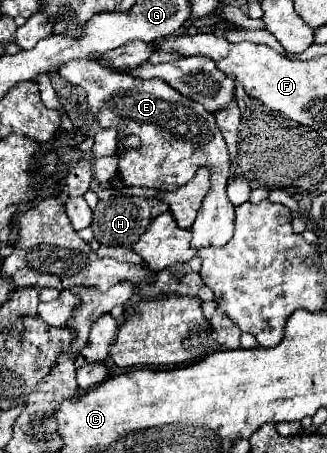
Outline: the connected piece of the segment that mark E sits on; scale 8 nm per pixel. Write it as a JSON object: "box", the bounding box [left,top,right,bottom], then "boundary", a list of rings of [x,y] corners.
{"box":[58,60,234,250],"boundary":[[[78,60],[78,62],[66,62],[62,70],[58,70],[62,78],[68,82],[74,82],[82,86],[88,92],[88,108],[90,114],[94,114],[102,128],[116,128],[118,134],[136,134],[142,140],[140,148],[134,150],[118,150],[118,174],[128,186],[142,186],[142,188],[160,188],[164,184],[180,184],[190,182],[200,166],[208,168],[211,174],[211,193],[208,193],[202,203],[202,210],[198,212],[198,218],[194,222],[192,230],[192,242],[190,246],[194,250],[200,250],[204,246],[222,246],[226,244],[234,234],[234,206],[230,204],[226,196],[226,182],[230,178],[230,154],[228,146],[216,126],[214,114],[204,110],[202,104],[178,94],[174,88],[170,88],[166,82],[154,78],[154,80],[142,80],[134,78],[130,74],[118,74],[110,72],[96,60]]]}

